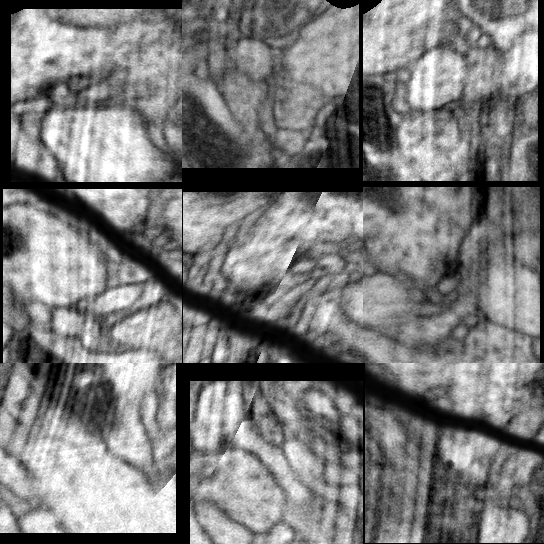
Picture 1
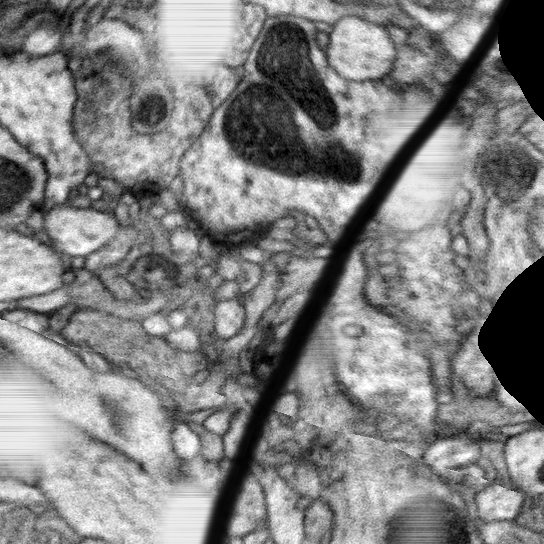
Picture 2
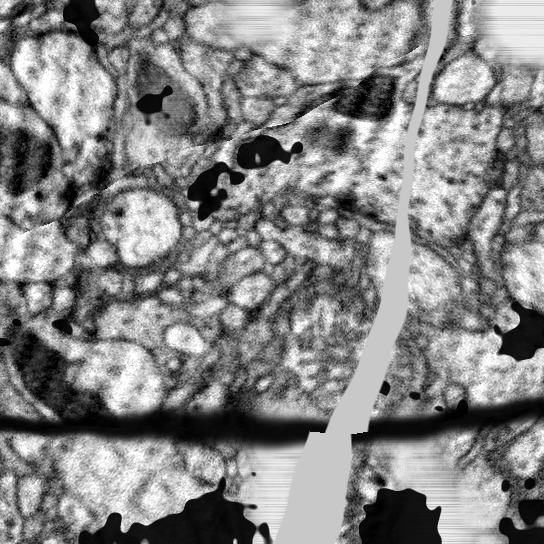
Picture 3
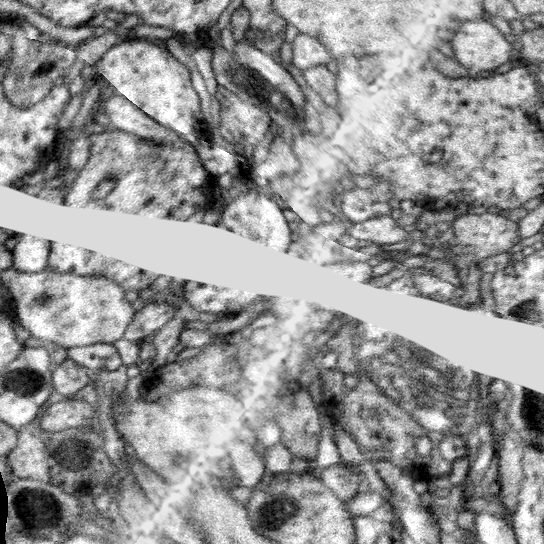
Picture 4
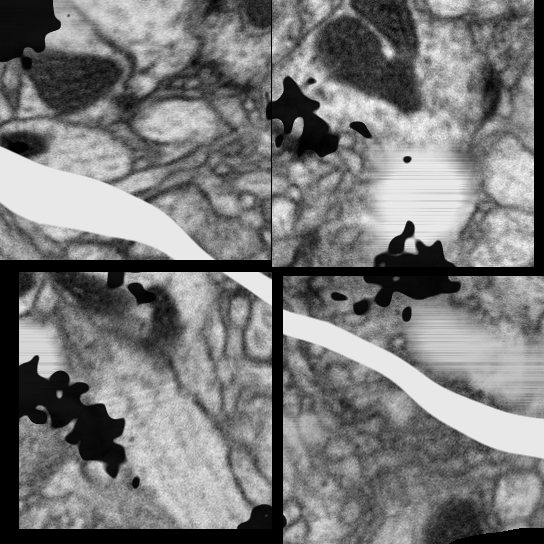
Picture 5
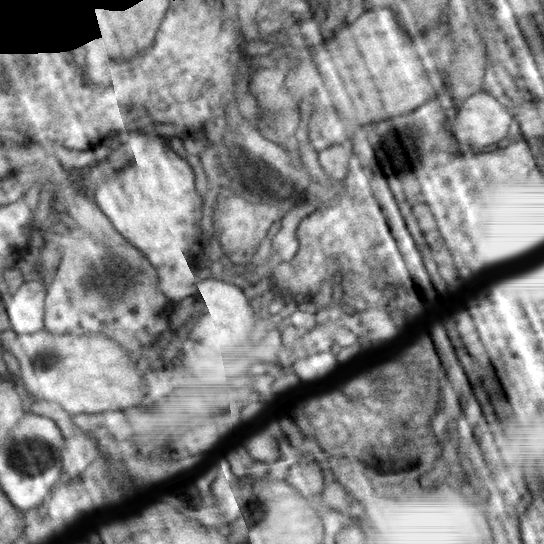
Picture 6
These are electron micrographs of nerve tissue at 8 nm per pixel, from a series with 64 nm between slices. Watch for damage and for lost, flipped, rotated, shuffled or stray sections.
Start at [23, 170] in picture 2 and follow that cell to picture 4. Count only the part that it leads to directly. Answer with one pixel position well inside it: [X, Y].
[164, 184]

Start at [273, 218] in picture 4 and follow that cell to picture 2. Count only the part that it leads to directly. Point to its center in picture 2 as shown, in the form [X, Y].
[76, 232]

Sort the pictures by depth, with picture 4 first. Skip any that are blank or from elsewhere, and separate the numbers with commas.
4, 6, 3, 1, 5, 2

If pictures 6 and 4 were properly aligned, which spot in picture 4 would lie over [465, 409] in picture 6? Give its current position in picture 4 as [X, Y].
[501, 425]

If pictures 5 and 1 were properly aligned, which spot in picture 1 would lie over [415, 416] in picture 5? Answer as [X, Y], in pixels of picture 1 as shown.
[403, 441]

